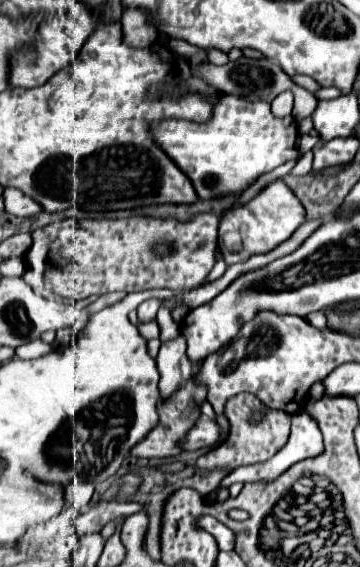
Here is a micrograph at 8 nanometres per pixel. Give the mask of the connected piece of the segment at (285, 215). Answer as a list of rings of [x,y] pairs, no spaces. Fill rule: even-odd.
[[[276,180],[268,184],[256,198],[252,198],[246,206],[230,210],[218,228],[218,246],[226,260],[226,264],[238,264],[248,260],[254,254],[268,254],[272,248],[288,240],[296,228],[306,220],[304,206],[300,206],[300,200],[290,192],[290,188]]]

